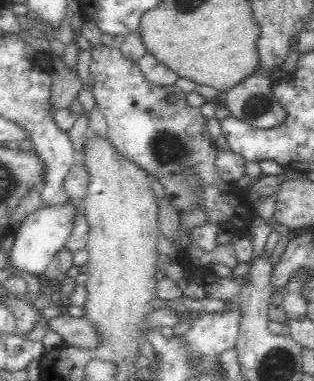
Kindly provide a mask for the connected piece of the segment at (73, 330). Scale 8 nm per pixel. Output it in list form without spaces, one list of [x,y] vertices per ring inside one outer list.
[[[64,312],[45,320],[46,327],[57,333],[63,343],[77,352],[90,349],[98,343],[98,332],[94,330],[92,323],[82,316],[73,317]]]

